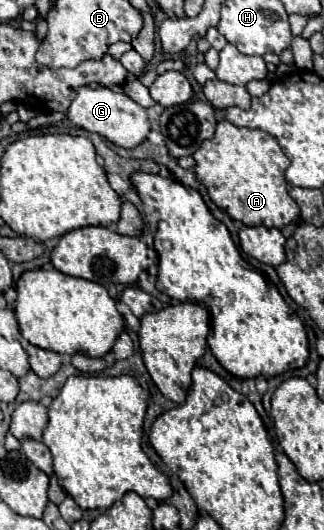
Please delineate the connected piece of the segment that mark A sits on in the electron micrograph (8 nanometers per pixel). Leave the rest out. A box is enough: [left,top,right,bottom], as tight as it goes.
[194,118,298,228]

